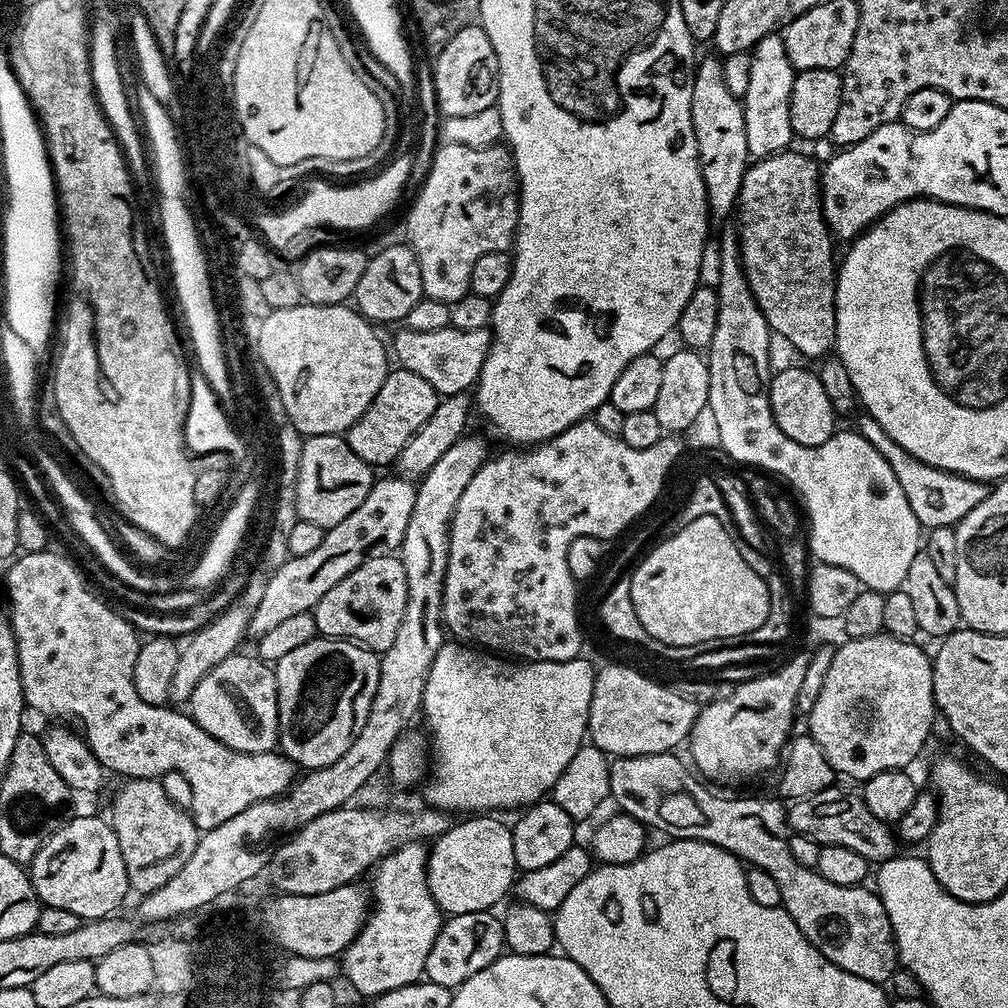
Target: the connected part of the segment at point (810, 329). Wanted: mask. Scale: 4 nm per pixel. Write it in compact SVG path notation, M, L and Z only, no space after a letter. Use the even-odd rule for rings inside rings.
M785 150L773 156L757 159L755 162L749 163L747 170L744 172L742 186L740 187L740 199L738 201L738 216L740 212L740 228L738 227L740 265L744 267L746 282L754 294L754 298L758 302L762 314L766 318L769 329L779 339L781 336L794 351L801 352L802 355L809 356L813 362L816 362L829 355L836 346L836 273L838 271L838 260L837 257L832 257L834 237L828 230L828 223L824 220L824 211L822 210L822 202L820 201L821 169L818 167L818 164L816 168L815 162L810 157L803 156L800 152L792 151Z

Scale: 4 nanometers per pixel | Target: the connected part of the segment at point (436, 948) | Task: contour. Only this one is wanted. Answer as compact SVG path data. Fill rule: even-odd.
M495 911L448 916L441 923L434 946L430 946L430 954L426 954L424 976L427 983L455 990L466 978L474 978L478 970L486 970L504 951L504 921Z

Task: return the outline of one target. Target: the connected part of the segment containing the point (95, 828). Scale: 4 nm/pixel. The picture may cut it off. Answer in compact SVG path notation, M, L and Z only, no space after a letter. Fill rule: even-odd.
M74 816L61 824L59 830L38 850L30 865L32 885L41 905L71 910L84 922L103 920L119 909L116 907L130 892L122 850L107 819Z

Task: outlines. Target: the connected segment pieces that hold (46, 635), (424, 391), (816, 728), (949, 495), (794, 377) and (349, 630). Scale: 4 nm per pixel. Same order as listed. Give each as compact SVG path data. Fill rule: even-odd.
M45 550L42 552L25 552L17 555L15 559L7 565L8 568L8 605L7 611L10 613L12 622L12 633L16 639L16 649L18 650L18 666L20 667L20 677L22 678L22 690L24 691L24 703L29 709L32 708L36 712L41 712L44 716L53 716L56 722L72 722L68 720L76 719L79 731L82 733L84 741L90 746L90 750L100 760L100 764L109 773L117 772L120 778L131 778L133 780L159 780L160 777L177 772L186 778L186 782L190 782L190 787L194 790L194 802L190 809L192 821L196 823L197 829L201 833L214 830L214 826L222 826L222 822L234 818L234 814L242 814L242 810L246 810L246 806L250 806L254 802L262 802L263 800L273 800L276 796L283 796L289 788L292 787L298 776L297 765L293 764L287 756L279 751L259 752L258 754L246 754L238 750L230 750L230 746L226 746L222 742L218 742L218 738L214 738L210 734L206 734L206 730L202 730L202 726L198 726L195 720L187 711L175 712L172 706L161 706L159 704L147 704L142 702L142 698L138 698L138 690L134 690L134 658L138 658L138 650L141 641L136 640L138 637L137 629L133 628L127 619L124 620L112 608L107 608L94 593L88 589L89 581L82 575L81 569L71 564L66 557L60 552L52 552L53 550Z
M399 366L393 367L388 376L382 382L378 394L366 406L366 410L352 423L346 433L346 439L350 450L362 458L362 462L379 466L379 464L391 465L398 458L402 446L414 438L414 434L434 414L434 406L438 406L441 397L419 374Z
M887 634L871 636L870 638L858 638L857 640L845 639L843 643L844 645L839 645L836 648L834 658L830 662L830 670L826 670L826 682L822 682L822 694L818 694L818 702L814 702L814 710L807 713L806 720L808 720L809 728L807 728L807 731L810 733L812 740L818 742L822 754L826 754L832 769L841 777L849 776L852 780L863 782L874 774L907 769L909 767L907 764L923 750L924 743L930 740L932 719L938 714L936 699L932 693L932 662L929 653L924 653L919 648L919 643L911 640L899 640Z
M864 414L861 417L858 425L860 435L870 442L870 446L874 446L874 450L878 450L878 454L882 454L882 458L886 458L886 462L890 462L890 470L894 470L894 478L898 478L898 486L902 486L902 494L906 494L906 502L910 502L910 510L914 510L914 518L918 518L921 529L938 526L951 528L988 496L990 488L985 481L971 480L914 458L902 450L902 446L898 446L898 442L894 442L894 438L890 438L890 434L886 434L886 430L882 430L872 416Z
M784 368L771 377L768 385L768 397L774 414L774 422L786 434L802 446L818 446L832 437L838 428L836 411L826 398L826 389L822 386L815 371L807 372L804 368Z
M399 555L370 558L358 566L334 590L326 590L314 609L316 631L324 638L351 640L377 654L394 642L406 610L406 570Z

